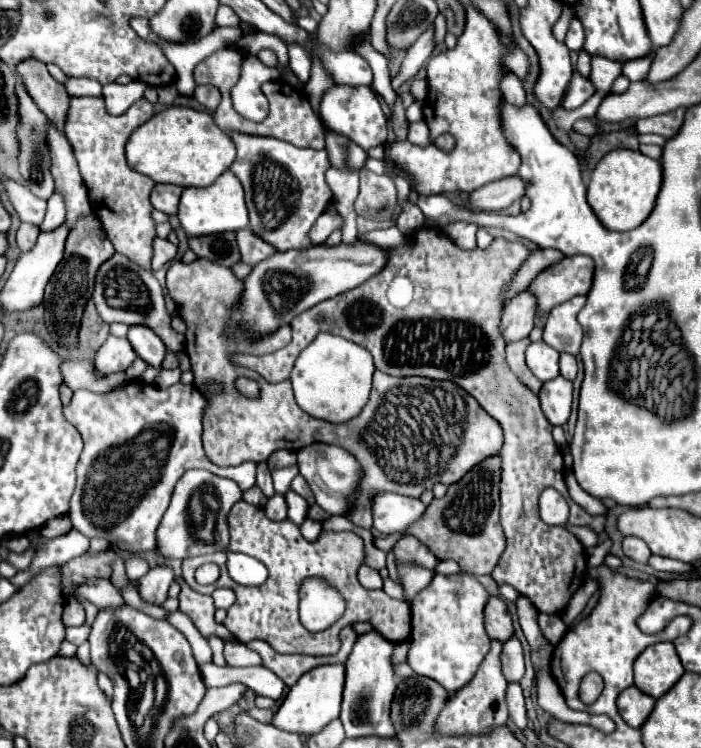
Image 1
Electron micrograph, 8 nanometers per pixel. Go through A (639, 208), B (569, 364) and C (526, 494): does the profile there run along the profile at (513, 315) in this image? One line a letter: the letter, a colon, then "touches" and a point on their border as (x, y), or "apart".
A: apart
B: apart
C: touches (500, 323)

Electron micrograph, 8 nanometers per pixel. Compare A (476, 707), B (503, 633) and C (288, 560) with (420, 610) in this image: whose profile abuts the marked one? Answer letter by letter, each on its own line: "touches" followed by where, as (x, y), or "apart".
A: touches (476, 671)
B: touches (484, 618)
C: touches (410, 620)

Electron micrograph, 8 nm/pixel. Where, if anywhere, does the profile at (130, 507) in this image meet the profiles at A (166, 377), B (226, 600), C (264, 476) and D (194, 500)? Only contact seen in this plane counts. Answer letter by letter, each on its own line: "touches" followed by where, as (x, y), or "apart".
A: touches (165, 387)
B: apart
C: touches (256, 473)
D: touches (175, 486)

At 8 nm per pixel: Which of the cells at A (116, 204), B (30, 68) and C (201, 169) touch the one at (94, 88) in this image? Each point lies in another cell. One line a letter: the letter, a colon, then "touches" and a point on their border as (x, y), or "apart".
A: touches (86, 95)
B: touches (66, 91)
C: apart

